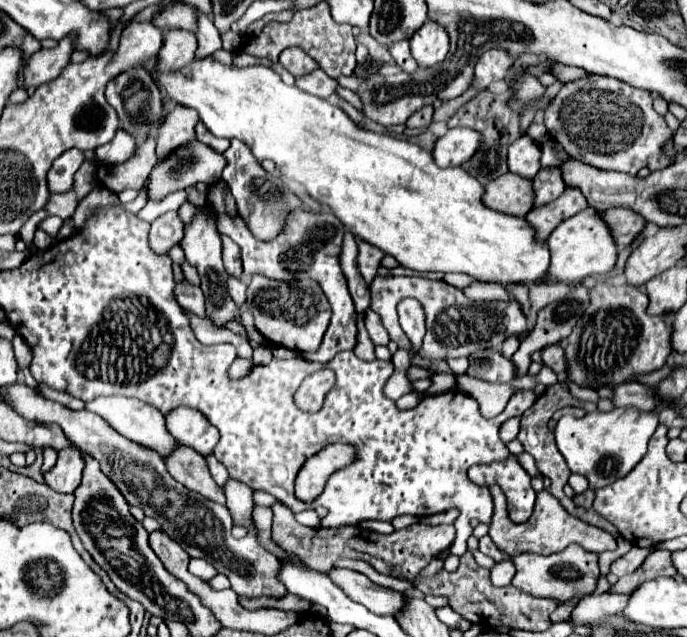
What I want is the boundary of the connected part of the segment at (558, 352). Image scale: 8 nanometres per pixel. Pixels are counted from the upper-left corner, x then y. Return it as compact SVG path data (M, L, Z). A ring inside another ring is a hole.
M554 344L554 346L548 346L542 350L542 362L552 368L556 374L560 372L566 372L566 358L564 358L564 352L562 352L562 346L560 344Z

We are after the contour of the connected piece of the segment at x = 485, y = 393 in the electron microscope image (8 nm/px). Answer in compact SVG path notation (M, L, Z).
M458 376L458 390L472 396L478 402L482 416L494 418L498 416L498 412L504 410L514 392L525 390L525 376L514 378L506 384L478 380L470 376Z

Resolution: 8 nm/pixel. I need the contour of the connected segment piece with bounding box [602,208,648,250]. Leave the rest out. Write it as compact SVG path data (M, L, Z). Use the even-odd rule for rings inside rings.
M628 208L606 210L606 212L602 212L602 218L610 226L614 240L620 246L619 250L624 246L630 246L648 224L640 214L636 214L634 210L628 210Z

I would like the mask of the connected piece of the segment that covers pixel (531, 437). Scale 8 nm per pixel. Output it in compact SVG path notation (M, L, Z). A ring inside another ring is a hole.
M558 382L558 384L550 386L542 396L538 396L538 400L534 402L534 406L528 408L528 412L522 414L518 440L522 442L524 450L536 458L536 464L538 464L540 472L552 480L552 490L550 490L552 496L556 496L556 498L560 500L560 504L562 504L570 514L578 516L580 520L584 520L584 522L588 522L588 524L592 524L592 526L598 526L598 528L606 530L606 532L610 532L614 538L618 538L620 537L618 530L616 530L608 520L604 520L604 518L602 518L600 514L596 514L594 510L586 510L586 508L578 508L578 506L574 506L572 500L566 498L566 494L562 492L562 486L566 484L566 480L568 480L568 476L570 476L570 470L566 468L566 460L562 460L562 454L560 454L558 448L556 448L554 432L548 428L548 420L552 418L552 414L554 414L556 410L560 410L560 408L564 408L564 406L582 406L582 402L580 402L578 398L574 398L574 396L568 392L568 388L566 388L564 382Z

